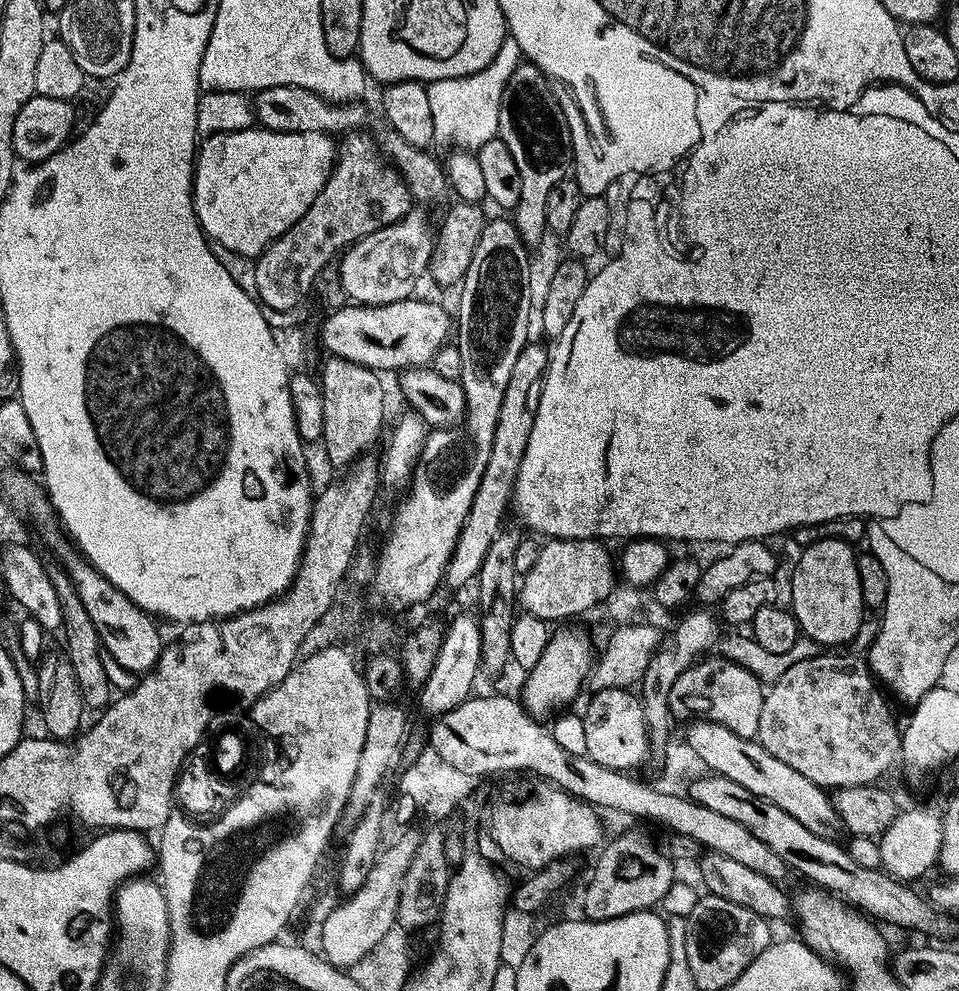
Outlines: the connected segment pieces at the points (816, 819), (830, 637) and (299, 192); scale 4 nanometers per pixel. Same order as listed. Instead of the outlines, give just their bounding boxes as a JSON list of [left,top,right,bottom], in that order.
[[686,720,842,839],[791,537,867,647],[194,126,338,258]]

